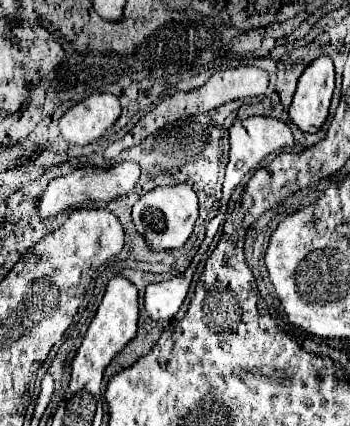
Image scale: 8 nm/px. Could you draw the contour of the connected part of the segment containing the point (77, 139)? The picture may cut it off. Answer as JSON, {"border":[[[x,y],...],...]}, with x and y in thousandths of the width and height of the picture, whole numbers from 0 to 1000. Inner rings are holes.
{"border":[[[266,221],[209,249],[174,282],[174,319],[197,338],[249,343],[283,329],[346,272],[346,249],[323,221]]]}

